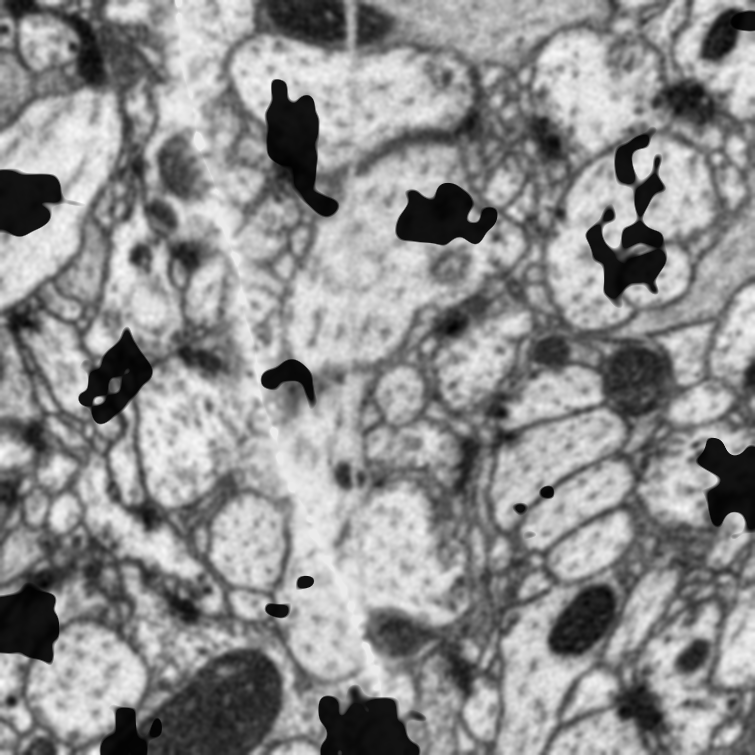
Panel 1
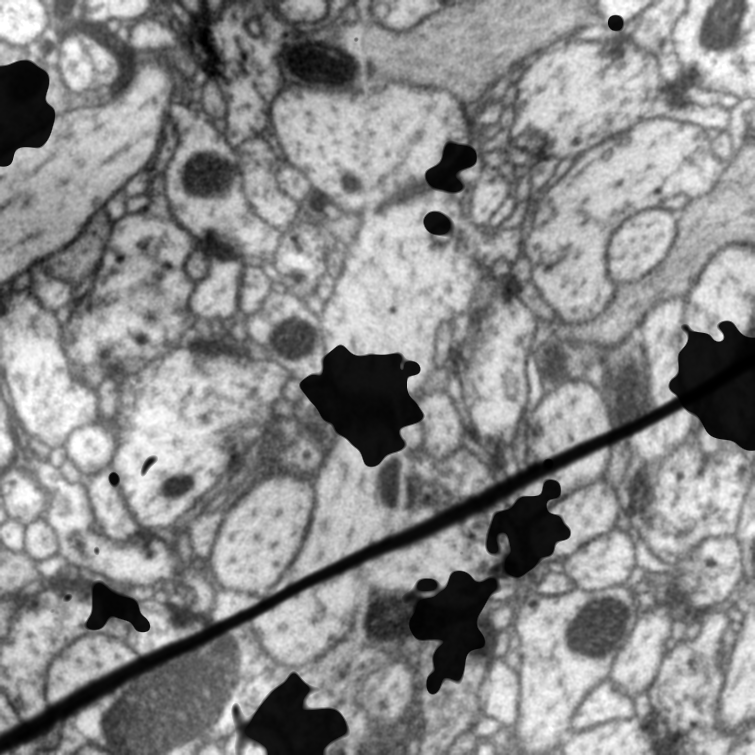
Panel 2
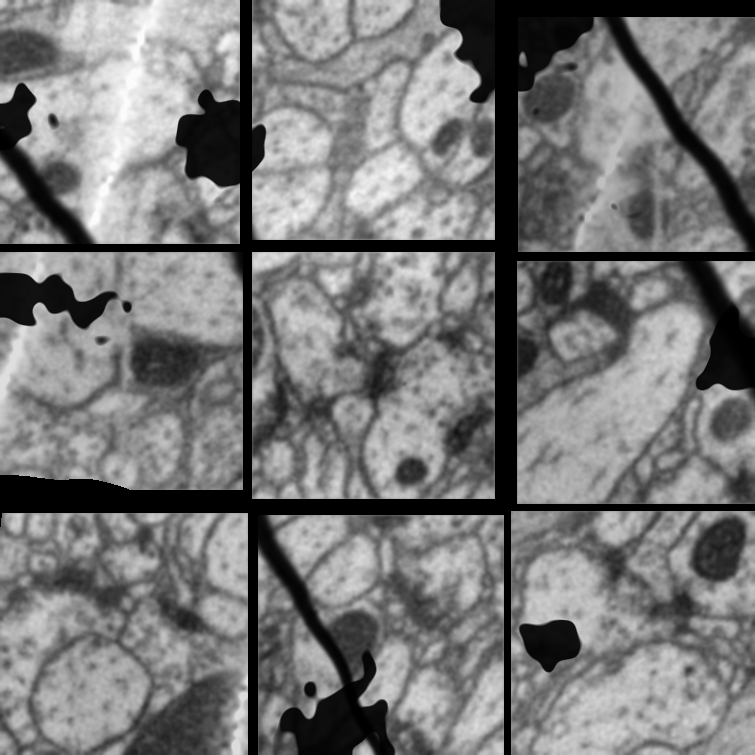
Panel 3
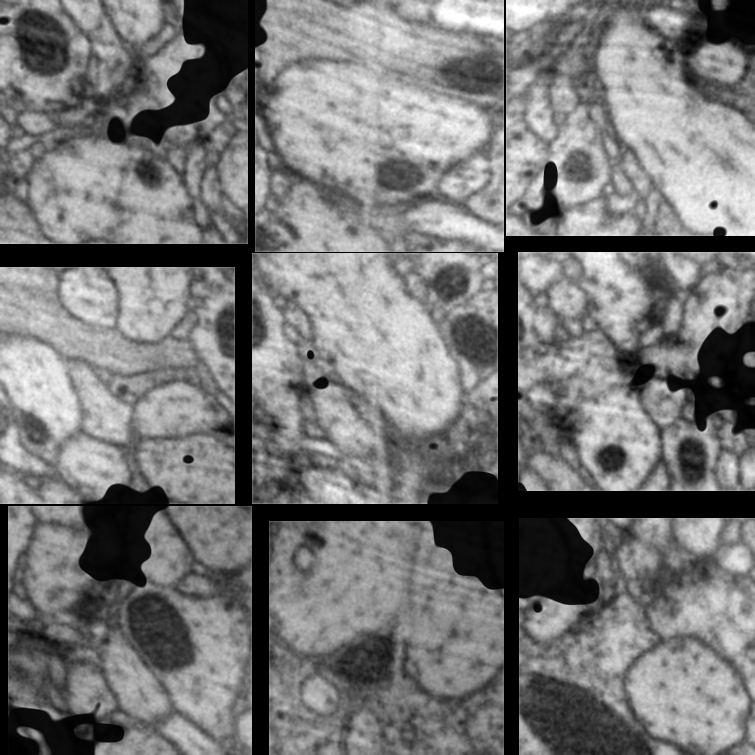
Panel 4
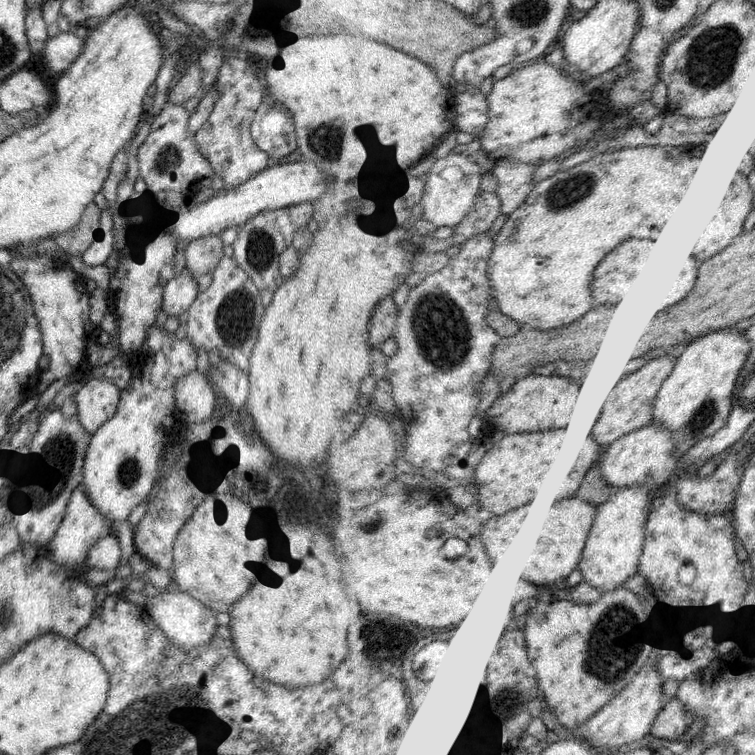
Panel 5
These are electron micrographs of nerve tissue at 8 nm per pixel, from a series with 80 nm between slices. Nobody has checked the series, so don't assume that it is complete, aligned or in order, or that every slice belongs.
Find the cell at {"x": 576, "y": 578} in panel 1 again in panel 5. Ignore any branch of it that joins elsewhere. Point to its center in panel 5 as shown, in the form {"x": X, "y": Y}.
{"x": 615, "y": 550}

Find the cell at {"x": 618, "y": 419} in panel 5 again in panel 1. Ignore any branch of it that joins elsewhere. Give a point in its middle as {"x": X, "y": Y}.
{"x": 688, "y": 344}

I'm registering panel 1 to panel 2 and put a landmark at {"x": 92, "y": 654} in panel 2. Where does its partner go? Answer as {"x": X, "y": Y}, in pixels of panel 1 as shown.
{"x": 81, "y": 645}

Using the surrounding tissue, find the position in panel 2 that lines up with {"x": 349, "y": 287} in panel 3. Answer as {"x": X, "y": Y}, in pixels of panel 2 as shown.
{"x": 74, "y": 300}

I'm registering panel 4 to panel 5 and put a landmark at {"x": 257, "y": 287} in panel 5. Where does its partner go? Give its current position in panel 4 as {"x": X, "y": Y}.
{"x": 451, "y": 313}

